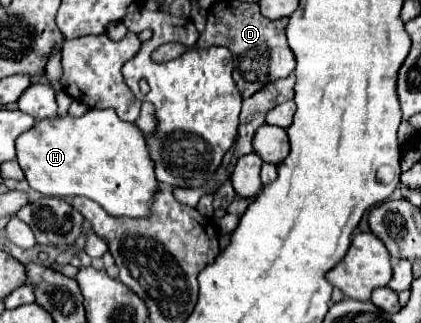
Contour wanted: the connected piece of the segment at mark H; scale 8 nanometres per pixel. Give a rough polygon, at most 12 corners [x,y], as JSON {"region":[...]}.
{"region":[[114,110],[16,140],[30,188],[146,218],[146,134]]}

